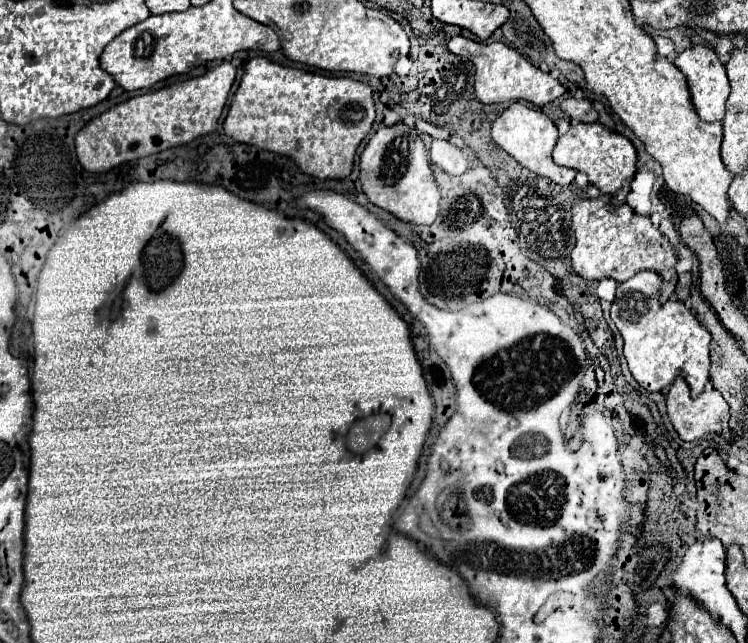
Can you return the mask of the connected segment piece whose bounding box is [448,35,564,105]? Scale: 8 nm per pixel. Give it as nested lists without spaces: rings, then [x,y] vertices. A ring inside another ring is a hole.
[[[456,35],[448,41],[448,49],[474,63],[474,69],[476,69],[474,91],[476,91],[478,101],[482,101],[482,103],[504,103],[504,101],[524,99],[534,105],[546,105],[564,93],[564,85],[558,79],[540,71],[528,59],[524,59],[516,49],[512,49],[500,41],[498,43],[478,43],[478,41],[466,39],[462,35]]]

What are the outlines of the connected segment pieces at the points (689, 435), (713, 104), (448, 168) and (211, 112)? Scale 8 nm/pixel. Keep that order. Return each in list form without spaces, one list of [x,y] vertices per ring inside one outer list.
[[[678,377],[670,385],[670,391],[666,395],[666,403],[668,403],[668,417],[674,425],[674,429],[678,431],[680,439],[684,439],[684,441],[694,441],[694,439],[702,437],[706,433],[722,433],[722,429],[728,425],[728,419],[730,419],[730,407],[724,401],[720,391],[706,389],[706,391],[700,393],[700,397],[692,399],[690,387],[682,377]]]
[[[694,45],[694,47],[688,47],[686,51],[682,51],[674,63],[684,73],[686,81],[688,81],[692,103],[694,103],[700,119],[722,121],[724,113],[726,113],[726,99],[732,89],[730,89],[730,83],[726,77],[726,69],[724,69],[722,61],[718,59],[718,55],[706,45]]]
[[[434,139],[430,147],[430,155],[432,155],[432,161],[450,175],[462,175],[468,169],[468,159],[464,151],[452,145],[450,141]]]
[[[224,61],[200,77],[176,81],[168,87],[130,97],[104,111],[76,133],[76,155],[80,165],[92,173],[104,173],[122,163],[190,143],[198,135],[216,131],[234,77],[236,67]]]

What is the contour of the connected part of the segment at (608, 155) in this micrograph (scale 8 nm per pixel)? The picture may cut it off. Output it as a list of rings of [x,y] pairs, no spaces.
[[[574,123],[568,133],[558,137],[558,143],[552,153],[554,161],[564,167],[578,169],[588,175],[590,183],[596,185],[602,193],[616,197],[622,191],[628,191],[636,175],[636,149],[632,141],[620,133],[606,129],[602,123]]]

